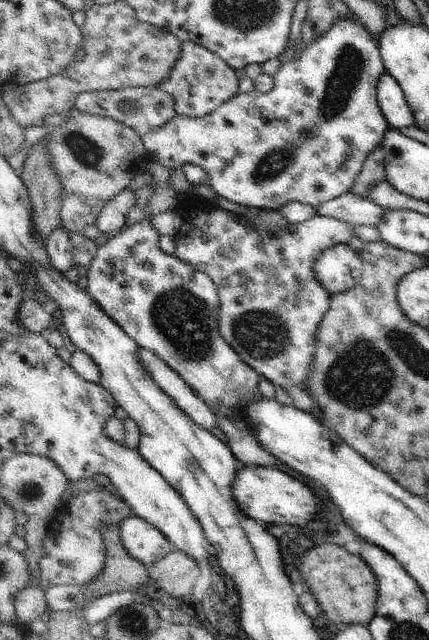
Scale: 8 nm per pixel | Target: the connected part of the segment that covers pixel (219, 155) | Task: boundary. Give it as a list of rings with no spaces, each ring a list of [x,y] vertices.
[[[358,18],[342,19],[322,39],[318,39],[312,47],[308,47],[308,51],[300,57],[300,61],[292,61],[292,63],[283,63],[281,65],[279,72],[274,76],[276,85],[271,92],[262,93],[255,89],[251,93],[238,94],[235,99],[231,99],[228,103],[222,105],[218,111],[206,117],[179,115],[178,117],[173,117],[172,121],[166,123],[164,127],[160,127],[156,131],[150,131],[148,135],[143,135],[143,137],[151,154],[150,158],[153,161],[161,163],[171,170],[182,169],[189,163],[201,165],[208,171],[212,186],[222,196],[236,203],[260,209],[280,210],[286,207],[288,203],[299,201],[319,208],[320,205],[324,205],[330,200],[349,192],[356,185],[358,177],[362,175],[362,167],[364,167],[366,157],[384,141],[385,133],[390,125],[377,101],[378,83],[381,82],[384,74],[386,74],[385,61],[381,57],[381,49],[377,41],[374,41],[372,35],[362,27]]]

